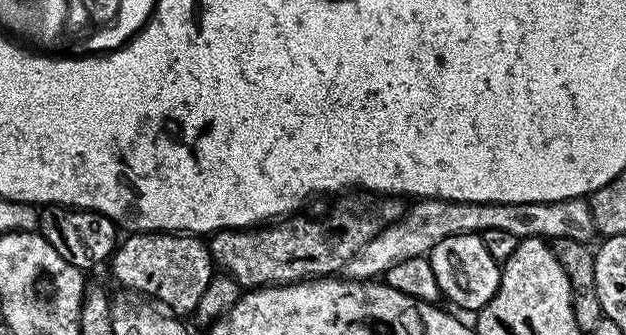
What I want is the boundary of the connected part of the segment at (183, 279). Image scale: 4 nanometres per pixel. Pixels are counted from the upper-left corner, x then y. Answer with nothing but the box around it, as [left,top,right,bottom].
[109,232,213,315]

